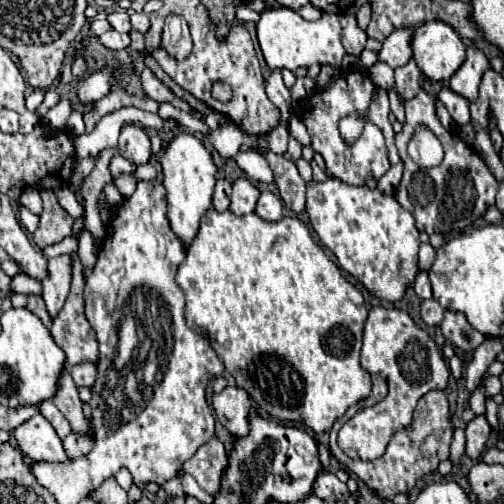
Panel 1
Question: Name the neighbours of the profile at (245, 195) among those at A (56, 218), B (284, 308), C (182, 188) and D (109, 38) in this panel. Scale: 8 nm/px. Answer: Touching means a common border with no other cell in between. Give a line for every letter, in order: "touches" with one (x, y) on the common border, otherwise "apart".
A: apart
B: touches (238, 214)
C: apart
D: apart

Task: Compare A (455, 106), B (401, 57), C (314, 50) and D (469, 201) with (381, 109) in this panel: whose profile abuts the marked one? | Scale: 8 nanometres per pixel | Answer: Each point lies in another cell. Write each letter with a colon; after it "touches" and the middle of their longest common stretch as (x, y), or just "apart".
A: apart
B: apart
C: apart
D: touches (396, 147)

